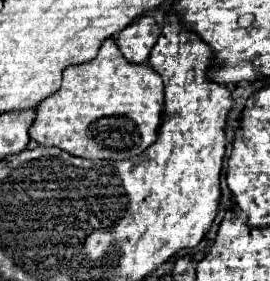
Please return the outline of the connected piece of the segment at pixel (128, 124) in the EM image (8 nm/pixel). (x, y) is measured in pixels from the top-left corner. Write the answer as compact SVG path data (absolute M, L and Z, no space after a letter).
M110 38L102 44L98 56L90 62L68 66L64 70L62 86L56 94L42 100L36 108L36 120L30 128L30 138L42 146L56 146L72 156L102 158L102 160L128 160L140 156L158 138L158 128L164 108L164 84L158 72L148 64L130 64Z

